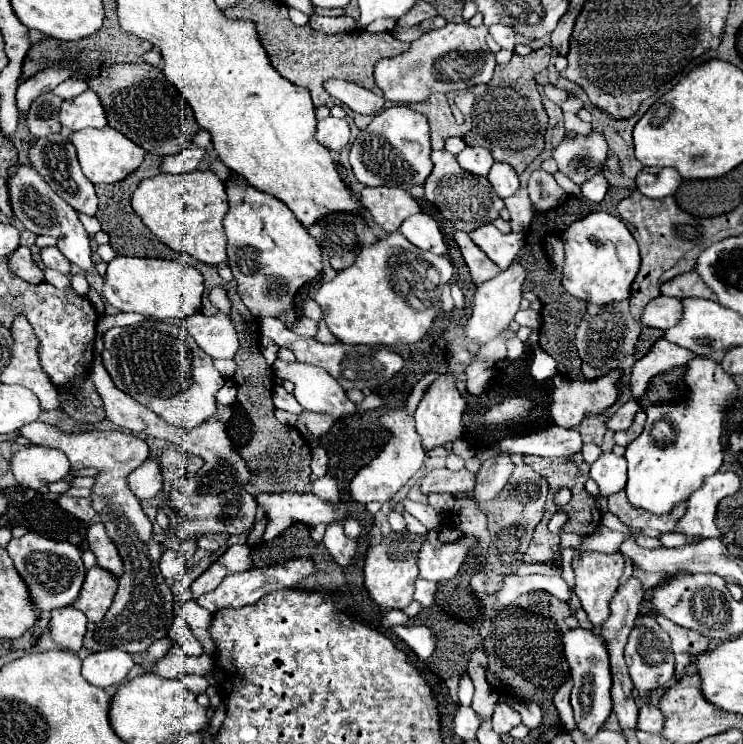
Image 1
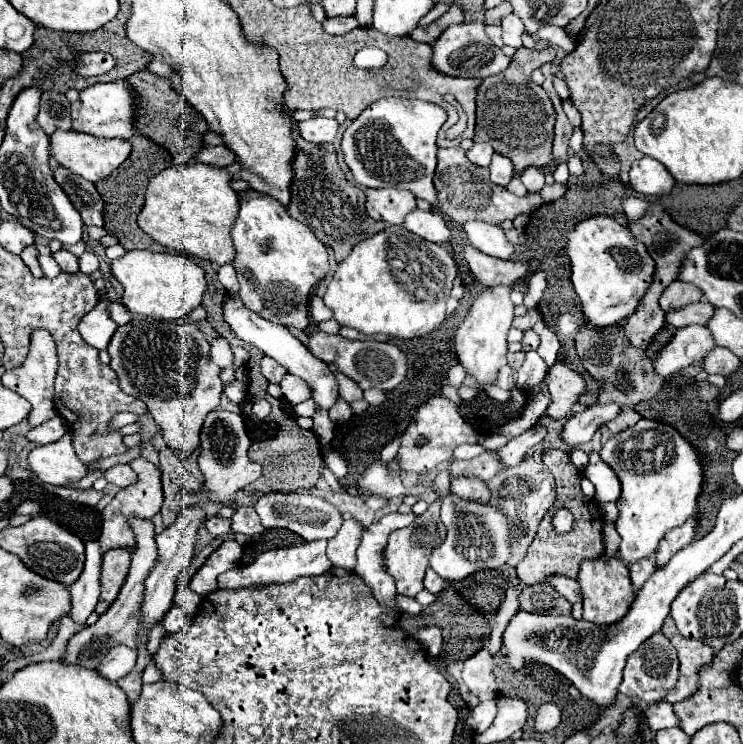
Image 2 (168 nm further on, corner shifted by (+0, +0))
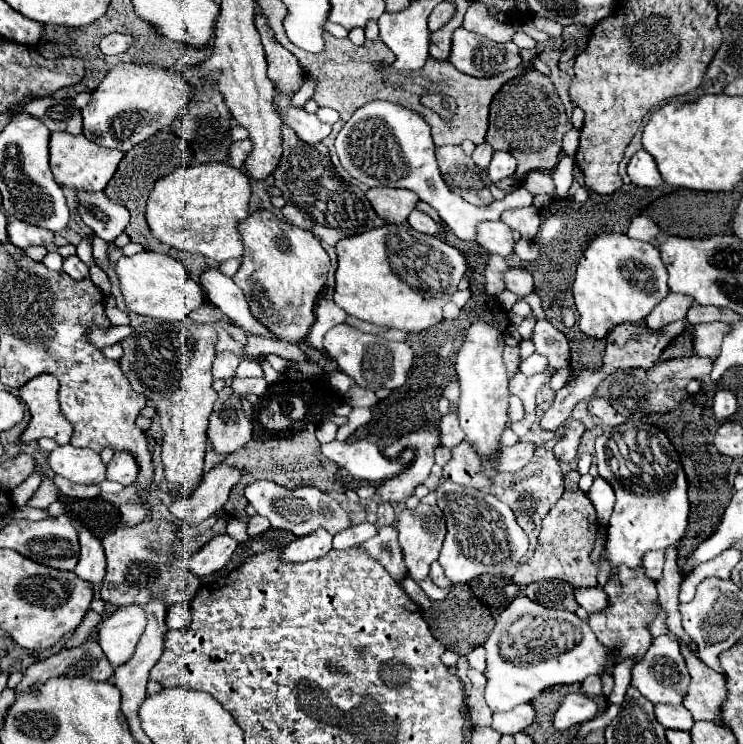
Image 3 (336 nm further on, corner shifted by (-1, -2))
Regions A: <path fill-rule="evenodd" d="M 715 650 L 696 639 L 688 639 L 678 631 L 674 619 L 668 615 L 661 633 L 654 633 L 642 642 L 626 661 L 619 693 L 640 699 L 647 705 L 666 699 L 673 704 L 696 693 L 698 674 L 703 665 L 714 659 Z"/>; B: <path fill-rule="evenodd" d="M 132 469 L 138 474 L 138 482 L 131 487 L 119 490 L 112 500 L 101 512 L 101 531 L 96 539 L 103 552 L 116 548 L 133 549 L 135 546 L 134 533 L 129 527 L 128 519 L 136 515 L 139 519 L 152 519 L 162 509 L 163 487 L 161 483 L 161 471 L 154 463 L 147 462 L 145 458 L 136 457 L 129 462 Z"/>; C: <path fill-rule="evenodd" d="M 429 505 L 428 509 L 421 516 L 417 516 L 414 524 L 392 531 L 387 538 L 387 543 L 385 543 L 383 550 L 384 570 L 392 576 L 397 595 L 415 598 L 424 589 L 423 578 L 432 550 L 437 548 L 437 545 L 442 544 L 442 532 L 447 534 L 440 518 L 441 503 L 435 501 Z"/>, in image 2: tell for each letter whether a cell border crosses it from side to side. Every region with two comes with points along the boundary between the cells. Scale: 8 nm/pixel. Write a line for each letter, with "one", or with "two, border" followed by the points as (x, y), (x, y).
A: two, border (661, 633), (672, 644), (678, 658), (678, 677), (674, 686), (665, 694), (665, 698)
B: one
C: one

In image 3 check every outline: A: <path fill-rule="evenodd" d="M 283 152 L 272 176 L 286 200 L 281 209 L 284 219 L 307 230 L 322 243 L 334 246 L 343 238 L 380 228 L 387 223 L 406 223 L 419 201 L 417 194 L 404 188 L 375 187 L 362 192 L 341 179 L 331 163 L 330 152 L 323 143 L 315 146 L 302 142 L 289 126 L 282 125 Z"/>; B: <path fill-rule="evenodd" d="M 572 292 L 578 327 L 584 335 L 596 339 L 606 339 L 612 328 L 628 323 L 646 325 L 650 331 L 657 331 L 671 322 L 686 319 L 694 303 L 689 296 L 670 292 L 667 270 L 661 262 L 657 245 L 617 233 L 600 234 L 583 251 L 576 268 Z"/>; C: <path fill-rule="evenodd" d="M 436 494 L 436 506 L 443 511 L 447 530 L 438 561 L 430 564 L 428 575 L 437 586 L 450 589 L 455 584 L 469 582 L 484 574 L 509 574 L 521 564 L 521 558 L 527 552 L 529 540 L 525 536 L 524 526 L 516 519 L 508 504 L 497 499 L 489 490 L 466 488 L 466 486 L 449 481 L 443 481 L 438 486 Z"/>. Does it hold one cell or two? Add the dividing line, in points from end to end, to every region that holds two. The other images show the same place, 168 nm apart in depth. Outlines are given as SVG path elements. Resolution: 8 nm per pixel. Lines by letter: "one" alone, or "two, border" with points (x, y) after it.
A: two, border (366, 192), (364, 196), (374, 211), (382, 219), (386, 220)
B: two, border (670, 292), (646, 316), (644, 324)
C: two, border (438, 560), (444, 575), (453, 585)

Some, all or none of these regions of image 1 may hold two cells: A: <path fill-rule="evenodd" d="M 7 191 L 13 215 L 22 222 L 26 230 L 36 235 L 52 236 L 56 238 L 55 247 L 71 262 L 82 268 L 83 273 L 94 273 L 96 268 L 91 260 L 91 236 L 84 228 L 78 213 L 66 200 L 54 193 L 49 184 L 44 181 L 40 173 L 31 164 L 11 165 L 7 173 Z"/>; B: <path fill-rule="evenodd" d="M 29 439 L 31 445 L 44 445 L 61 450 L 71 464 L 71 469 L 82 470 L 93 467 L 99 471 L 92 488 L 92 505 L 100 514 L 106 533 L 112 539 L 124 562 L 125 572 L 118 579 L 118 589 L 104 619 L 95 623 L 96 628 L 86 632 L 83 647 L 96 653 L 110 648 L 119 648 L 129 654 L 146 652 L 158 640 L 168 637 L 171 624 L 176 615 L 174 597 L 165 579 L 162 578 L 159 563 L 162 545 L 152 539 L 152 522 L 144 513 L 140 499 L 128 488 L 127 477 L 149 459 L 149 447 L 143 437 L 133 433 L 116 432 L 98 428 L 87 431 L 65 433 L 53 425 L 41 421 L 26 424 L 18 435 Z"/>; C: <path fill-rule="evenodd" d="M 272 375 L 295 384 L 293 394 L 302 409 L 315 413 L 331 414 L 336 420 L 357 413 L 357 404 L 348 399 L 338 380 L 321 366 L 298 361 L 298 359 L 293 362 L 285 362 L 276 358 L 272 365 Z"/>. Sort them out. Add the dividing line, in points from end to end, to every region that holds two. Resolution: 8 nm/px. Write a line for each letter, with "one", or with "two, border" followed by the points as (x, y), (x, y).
A: one
B: one
C: one

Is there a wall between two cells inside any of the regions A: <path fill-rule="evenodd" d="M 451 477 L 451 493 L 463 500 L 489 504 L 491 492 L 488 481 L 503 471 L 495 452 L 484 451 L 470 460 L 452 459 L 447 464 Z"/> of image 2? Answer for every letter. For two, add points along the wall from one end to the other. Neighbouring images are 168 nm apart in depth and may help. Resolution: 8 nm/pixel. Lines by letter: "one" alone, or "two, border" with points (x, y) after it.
A: two, border (451, 478), (454, 476), (472, 476), (486, 483)

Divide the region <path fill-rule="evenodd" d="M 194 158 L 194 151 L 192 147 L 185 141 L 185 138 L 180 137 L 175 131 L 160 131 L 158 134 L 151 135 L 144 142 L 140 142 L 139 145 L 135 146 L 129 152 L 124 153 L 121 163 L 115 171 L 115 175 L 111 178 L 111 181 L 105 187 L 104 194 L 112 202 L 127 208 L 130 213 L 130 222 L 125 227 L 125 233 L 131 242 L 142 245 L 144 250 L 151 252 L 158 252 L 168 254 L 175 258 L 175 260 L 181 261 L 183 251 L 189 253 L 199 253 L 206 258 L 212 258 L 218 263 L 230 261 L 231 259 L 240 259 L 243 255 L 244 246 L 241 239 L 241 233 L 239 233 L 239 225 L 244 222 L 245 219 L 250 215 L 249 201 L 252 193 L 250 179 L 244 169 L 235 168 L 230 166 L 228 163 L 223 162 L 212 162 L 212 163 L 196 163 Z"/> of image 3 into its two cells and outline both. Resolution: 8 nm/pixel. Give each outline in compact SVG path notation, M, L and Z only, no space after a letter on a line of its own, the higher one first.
M168 130L151 135L144 142L140 142L139 145L129 150L129 152L124 153L115 175L113 175L111 181L105 187L104 194L106 194L109 200L127 208L129 211L130 222L125 227L125 233L131 242L142 245L144 250L168 254L175 260L181 261L183 250L170 247L153 236L146 220L145 211L149 193L151 193L155 181L181 167L194 165L195 161L194 151L192 151L190 144L185 141L185 138L180 137L175 131Z
M195 162L155 181L147 200L145 216L157 240L223 263L240 259L243 255L239 225L250 215L251 193L250 179L243 168L223 162Z

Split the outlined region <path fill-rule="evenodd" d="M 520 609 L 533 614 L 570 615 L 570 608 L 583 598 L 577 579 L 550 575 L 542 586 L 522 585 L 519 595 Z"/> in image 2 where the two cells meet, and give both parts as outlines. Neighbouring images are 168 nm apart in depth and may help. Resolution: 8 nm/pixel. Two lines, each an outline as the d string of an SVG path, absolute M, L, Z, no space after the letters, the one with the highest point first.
M550 575L543 579L542 583L555 588L555 591L560 593L570 604L583 602L577 579L567 578L567 576Z
M543 584L540 586L522 585L519 595L520 609L533 614L570 615L570 604L555 591L555 588Z

